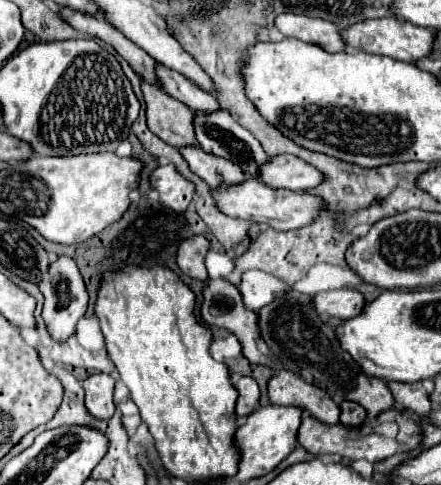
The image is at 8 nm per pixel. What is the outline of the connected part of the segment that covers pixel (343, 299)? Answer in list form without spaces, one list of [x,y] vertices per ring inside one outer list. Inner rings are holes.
[[[353,288],[327,290],[321,294],[315,294],[315,298],[313,298],[313,306],[319,314],[327,314],[327,316],[341,318],[341,320],[347,320],[347,318],[359,314],[359,310],[363,310],[365,304],[367,302],[365,302],[363,294]]]

